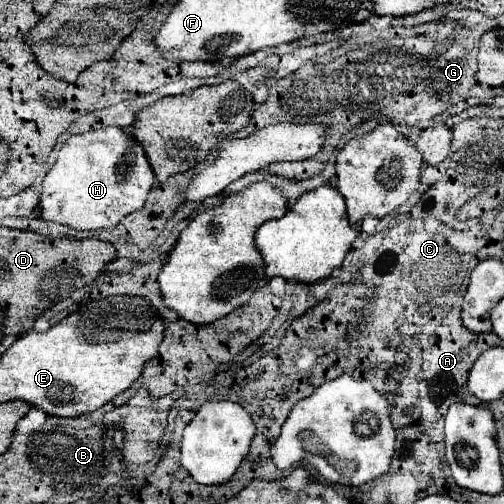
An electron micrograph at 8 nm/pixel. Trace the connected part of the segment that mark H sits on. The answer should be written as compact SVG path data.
M108 126L100 130L90 130L84 134L70 136L58 152L58 160L44 176L40 190L40 218L66 224L74 230L98 230L98 228L116 228L126 214L140 210L146 202L148 192L152 190L156 178L150 170L142 146L124 134L118 126Z

